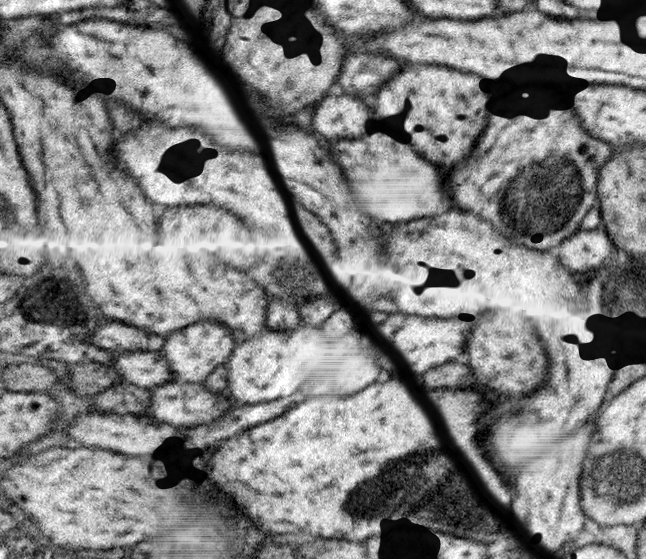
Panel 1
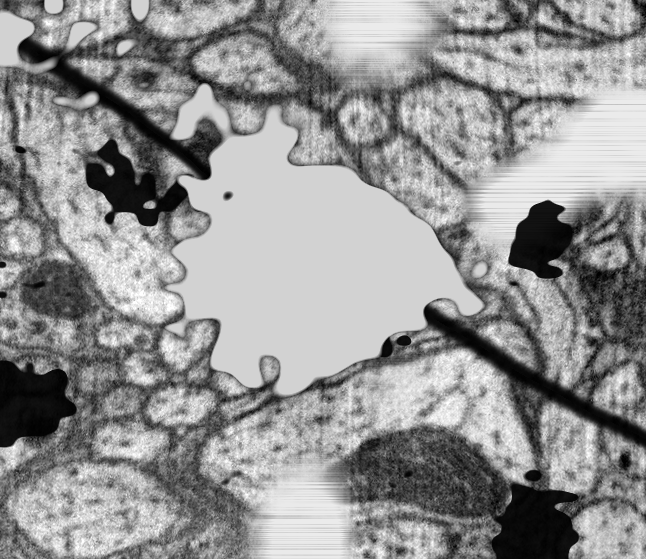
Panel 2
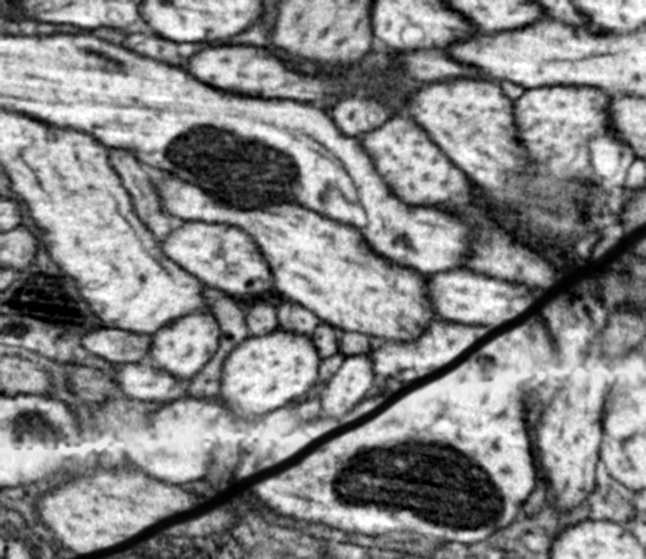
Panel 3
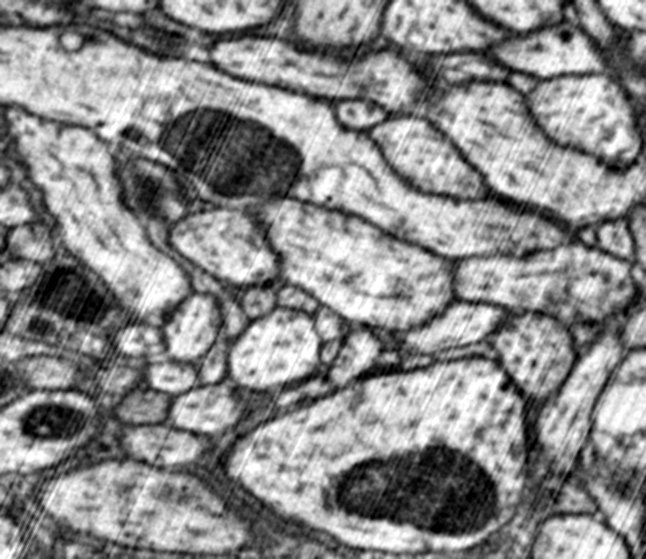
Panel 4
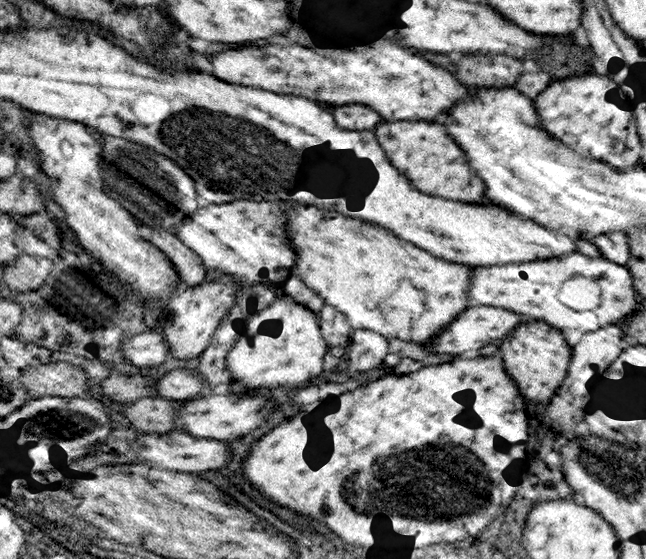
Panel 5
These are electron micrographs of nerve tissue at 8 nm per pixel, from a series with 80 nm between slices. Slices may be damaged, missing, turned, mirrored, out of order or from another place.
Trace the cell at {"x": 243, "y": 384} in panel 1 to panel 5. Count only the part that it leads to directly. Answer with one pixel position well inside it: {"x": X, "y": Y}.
{"x": 281, "y": 347}

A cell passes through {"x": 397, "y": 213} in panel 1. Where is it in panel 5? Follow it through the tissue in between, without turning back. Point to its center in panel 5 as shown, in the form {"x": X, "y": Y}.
{"x": 427, "y": 154}

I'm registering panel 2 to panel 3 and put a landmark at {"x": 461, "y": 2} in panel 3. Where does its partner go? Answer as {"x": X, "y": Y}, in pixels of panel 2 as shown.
{"x": 453, "y": 4}

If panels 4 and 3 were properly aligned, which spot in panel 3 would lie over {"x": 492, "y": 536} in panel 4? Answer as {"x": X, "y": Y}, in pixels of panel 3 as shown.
{"x": 499, "y": 533}

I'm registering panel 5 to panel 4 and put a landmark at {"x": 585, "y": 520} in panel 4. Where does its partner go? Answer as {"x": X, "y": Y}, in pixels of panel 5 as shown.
{"x": 582, "y": 509}

